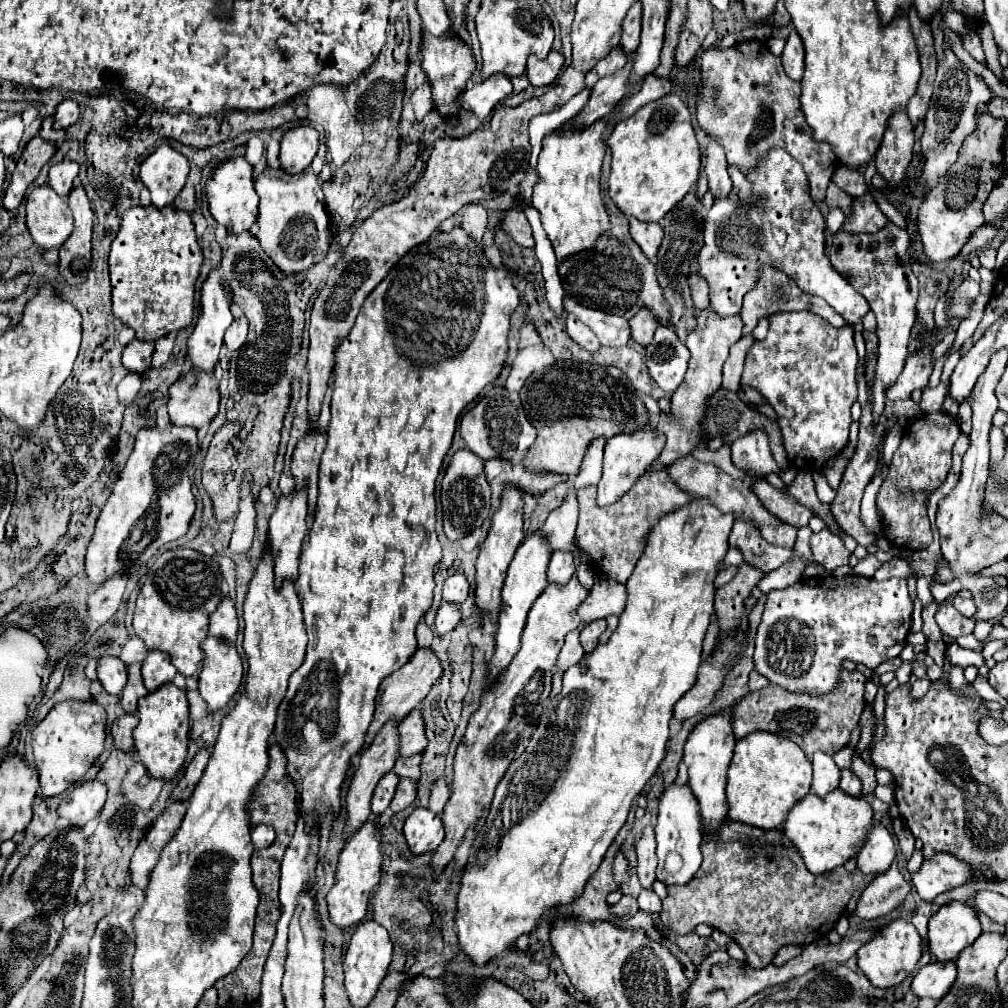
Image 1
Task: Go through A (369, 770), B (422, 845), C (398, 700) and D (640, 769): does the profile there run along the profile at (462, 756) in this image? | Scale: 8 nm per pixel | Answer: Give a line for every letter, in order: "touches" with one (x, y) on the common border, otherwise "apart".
A: apart
B: touches (444, 834)
C: apart
D: touches (499, 781)

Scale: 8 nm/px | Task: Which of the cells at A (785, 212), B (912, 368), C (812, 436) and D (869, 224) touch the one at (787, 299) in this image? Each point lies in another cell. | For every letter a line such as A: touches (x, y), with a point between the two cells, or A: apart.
A: touches (797, 286)
B: apart
C: touches (810, 311)
D: apart

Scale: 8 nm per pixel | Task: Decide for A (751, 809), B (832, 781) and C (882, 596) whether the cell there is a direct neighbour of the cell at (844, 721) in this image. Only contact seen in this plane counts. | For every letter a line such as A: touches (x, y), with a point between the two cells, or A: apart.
A: touches (777, 735)
B: touches (821, 751)
C: touches (808, 693)

